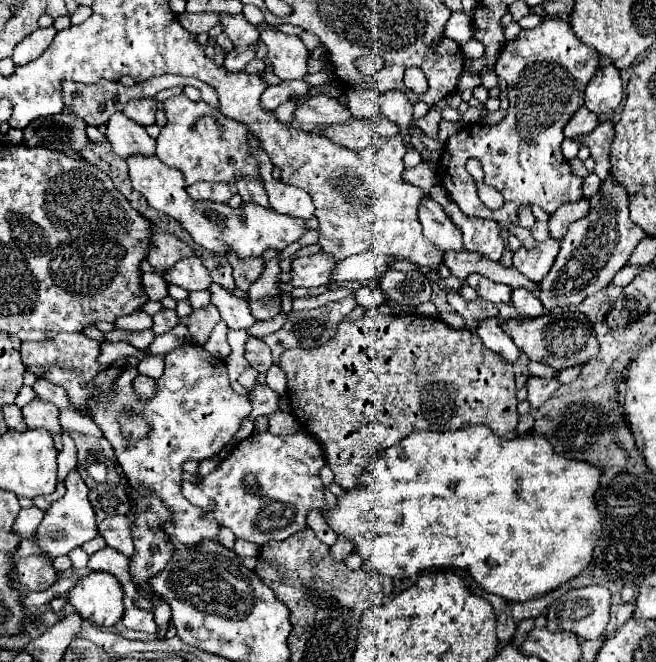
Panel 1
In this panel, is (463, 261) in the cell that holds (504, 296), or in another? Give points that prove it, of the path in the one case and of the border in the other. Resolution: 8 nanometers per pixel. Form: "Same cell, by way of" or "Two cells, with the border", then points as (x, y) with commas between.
Two cells, with the border (465, 280), (470, 274), (476, 273), (481, 274), (482, 276), (485, 276), (486, 278), (493, 280), (494, 282), (507, 284), (510, 288), (513, 289)

